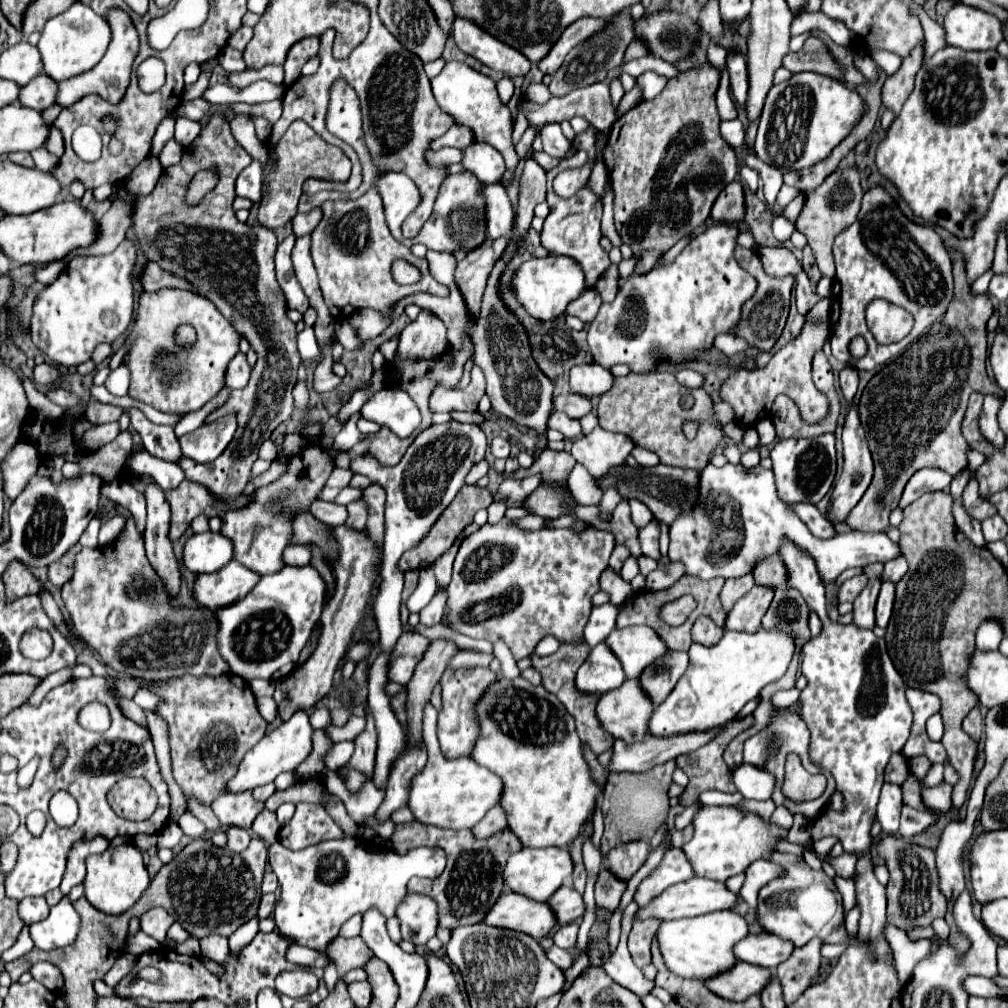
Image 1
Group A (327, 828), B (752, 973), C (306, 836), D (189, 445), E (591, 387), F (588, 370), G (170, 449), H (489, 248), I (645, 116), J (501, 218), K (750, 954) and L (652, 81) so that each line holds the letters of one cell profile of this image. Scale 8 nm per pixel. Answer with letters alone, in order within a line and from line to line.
A C
B
D
E F
G
H
I
J
K
L

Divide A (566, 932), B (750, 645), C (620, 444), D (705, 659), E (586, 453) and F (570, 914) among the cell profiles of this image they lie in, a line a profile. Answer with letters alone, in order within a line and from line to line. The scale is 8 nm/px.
A
B D
C E
F

